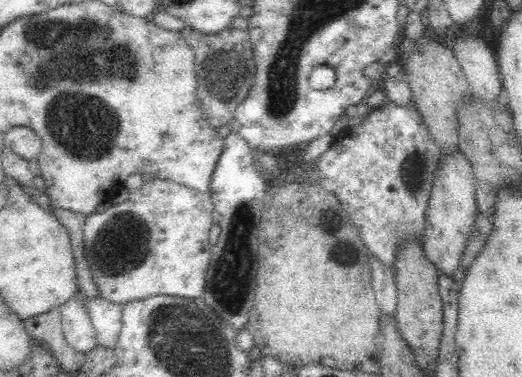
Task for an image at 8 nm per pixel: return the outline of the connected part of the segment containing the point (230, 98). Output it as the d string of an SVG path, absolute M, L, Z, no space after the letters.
M229 25L219 33L201 33L187 26L181 30L183 39L195 49L195 71L197 72L197 99L201 99L199 110L211 127L227 125L242 99L255 83L256 65L254 49L248 29L237 29Z

